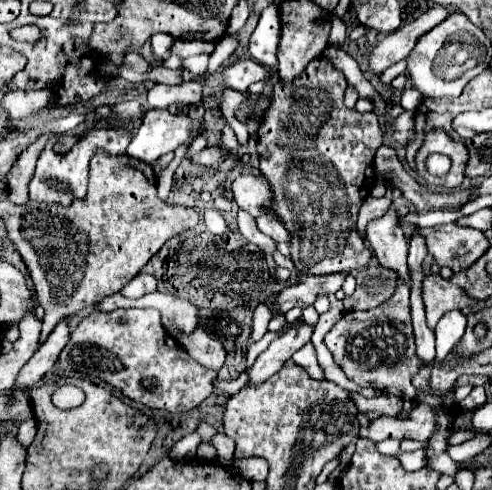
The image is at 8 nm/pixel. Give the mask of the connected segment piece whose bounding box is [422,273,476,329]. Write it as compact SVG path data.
M434 273L424 275L422 279L422 301L426 307L426 321L430 329L436 327L444 313L452 309L470 309L476 303L460 287Z

